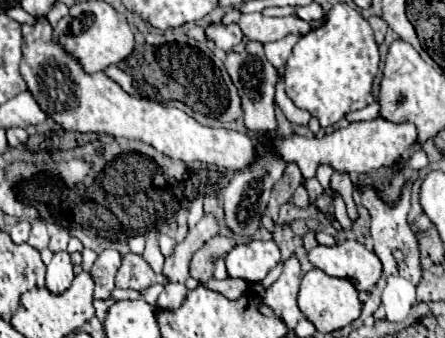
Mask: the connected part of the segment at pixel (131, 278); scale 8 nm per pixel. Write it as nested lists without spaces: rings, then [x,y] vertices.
[[[128,253],[122,257],[122,265],[116,275],[116,287],[144,291],[154,283],[158,283],[156,273],[150,269],[150,265],[140,255]]]

